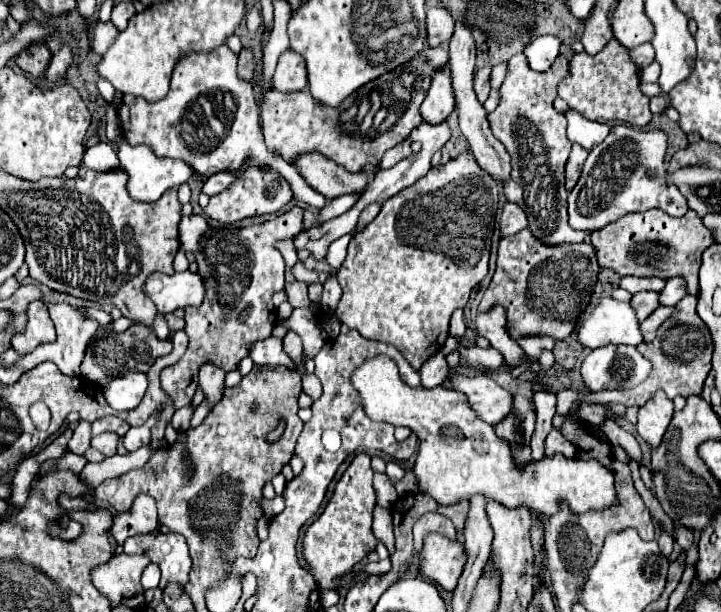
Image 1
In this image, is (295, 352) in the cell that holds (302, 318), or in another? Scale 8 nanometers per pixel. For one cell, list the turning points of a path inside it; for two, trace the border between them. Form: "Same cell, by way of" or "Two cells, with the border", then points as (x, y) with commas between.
Two cells, with the border (289, 332), (294, 331), (295, 333), (297, 333), (297, 335), (299, 335), (299, 337), (301, 337), (304, 355)

